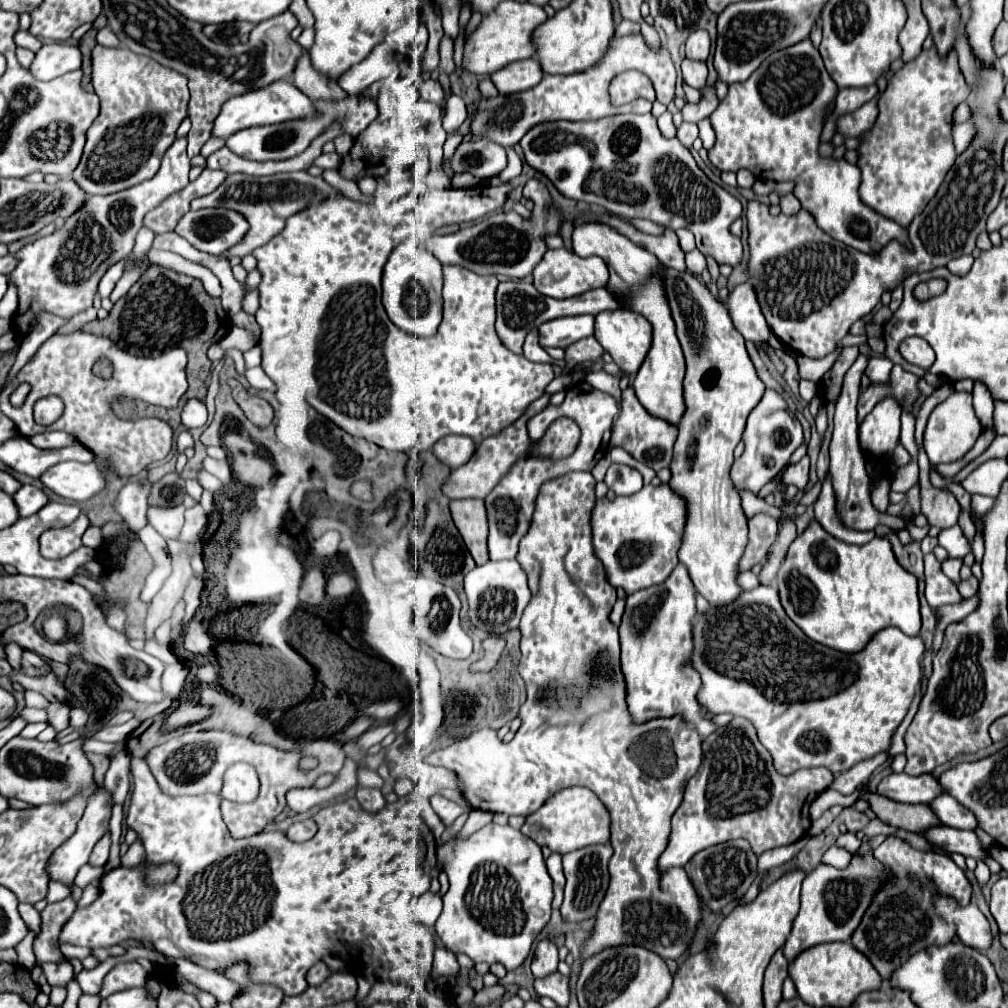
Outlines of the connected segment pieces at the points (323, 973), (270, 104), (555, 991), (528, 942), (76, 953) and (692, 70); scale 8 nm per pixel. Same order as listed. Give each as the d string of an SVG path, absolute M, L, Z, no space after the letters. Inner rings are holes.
M317 962L309 972L307 972L307 984L309 986L319 986L323 980L331 976L331 970L325 966L325 962Z
M277 80L271 82L269 86L263 86L259 90L251 90L249 94L233 96L223 104L223 110L219 118L215 120L215 130L213 136L219 138L229 138L231 134L249 128L249 126L267 126L267 124L279 124L287 122L289 118L309 118L313 114L313 104L311 100L289 80Z
M553 972L545 978L535 978L533 988L539 996L549 996L559 1006L567 1006L567 1002L569 1002L569 984L567 982L569 982L567 976Z
M491 822L467 840L453 838L441 846L437 860L445 864L445 874L451 884L443 896L443 912L435 922L435 932L445 948L455 954L467 954L473 962L501 962L507 970L519 968L552 913L553 880L547 874L541 848L519 830Z
M63 944L60 947L60 950L67 959L78 958L83 960L91 954L91 950L89 948L73 946L70 944Z
M683 60L681 64L683 70L683 82L695 90L703 90L705 88L705 80L707 80L707 66L701 62L691 62L691 60Z

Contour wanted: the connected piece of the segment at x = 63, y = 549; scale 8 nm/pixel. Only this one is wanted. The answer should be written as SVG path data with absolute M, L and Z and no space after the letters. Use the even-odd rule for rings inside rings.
M83 510L79 520L75 520L73 524L61 528L61 530L47 530L41 536L41 556L43 558L65 558L69 556L73 550L77 550L81 546L81 536L89 526L89 518L87 512Z

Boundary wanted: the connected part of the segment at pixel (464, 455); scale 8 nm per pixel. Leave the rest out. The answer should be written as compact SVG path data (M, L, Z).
M447 436L435 442L431 452L449 468L455 468L471 458L471 454L475 452L475 444L471 444L467 436Z

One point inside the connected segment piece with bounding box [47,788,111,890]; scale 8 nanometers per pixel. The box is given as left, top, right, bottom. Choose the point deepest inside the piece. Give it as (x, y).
(64, 864)

